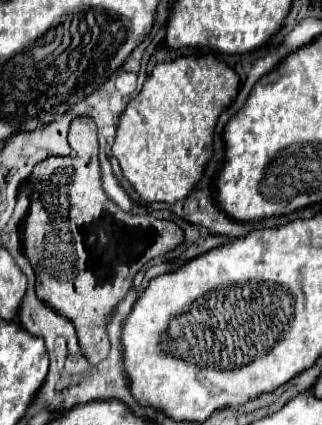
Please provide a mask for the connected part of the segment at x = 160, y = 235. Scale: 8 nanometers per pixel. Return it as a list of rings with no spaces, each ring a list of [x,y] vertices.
[[[77,117],[71,121],[69,145],[71,153],[67,157],[49,157],[41,161],[29,177],[31,207],[23,223],[23,249],[37,277],[37,297],[75,325],[81,353],[87,357],[87,361],[91,361],[91,365],[95,365],[107,357],[111,347],[107,337],[107,317],[111,317],[117,303],[131,289],[135,273],[151,259],[183,245],[185,235],[173,221],[125,213],[109,199],[109,195],[103,191],[99,145],[93,119]]]

